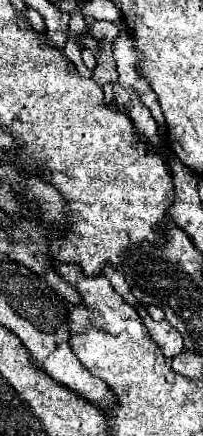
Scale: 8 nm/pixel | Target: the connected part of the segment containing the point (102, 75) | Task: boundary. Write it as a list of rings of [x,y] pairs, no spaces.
[[[102,40],[102,52],[98,58],[98,66],[92,72],[92,80],[98,86],[104,84],[114,84],[118,80],[118,72],[116,72],[116,62],[112,56],[112,43],[107,40]]]

